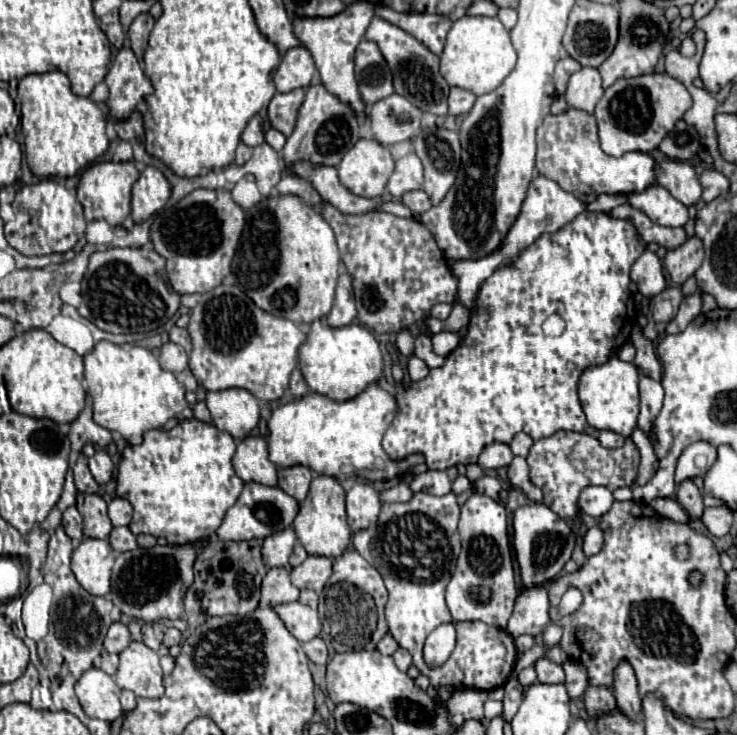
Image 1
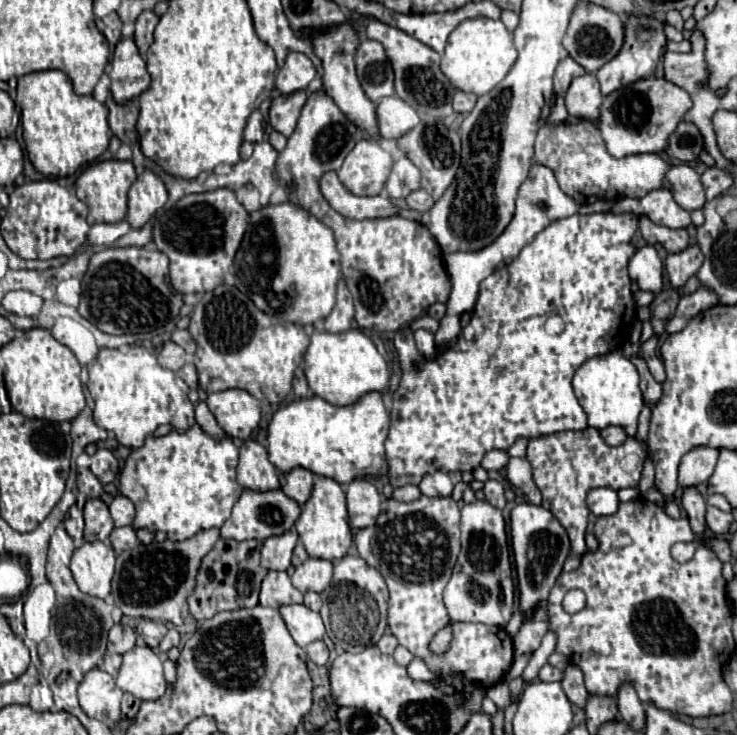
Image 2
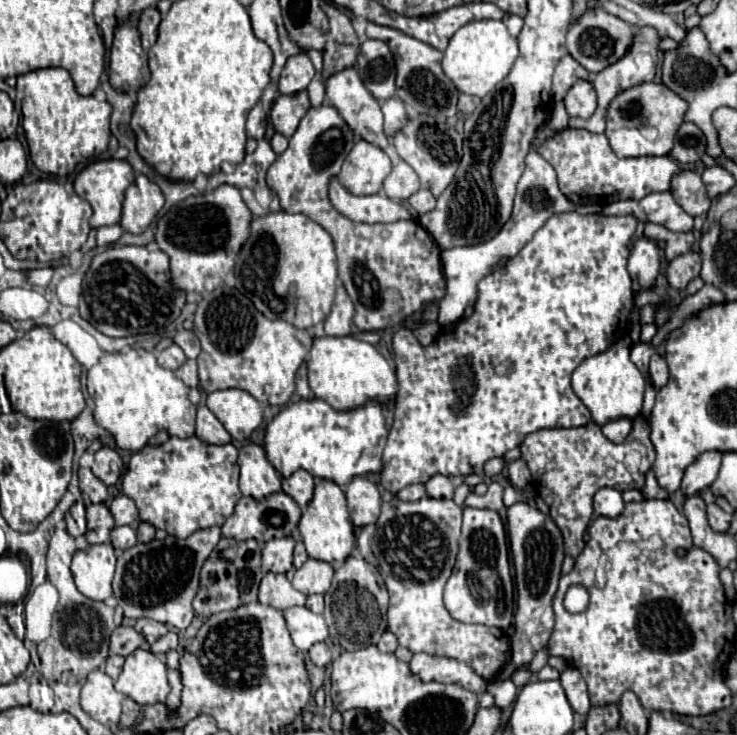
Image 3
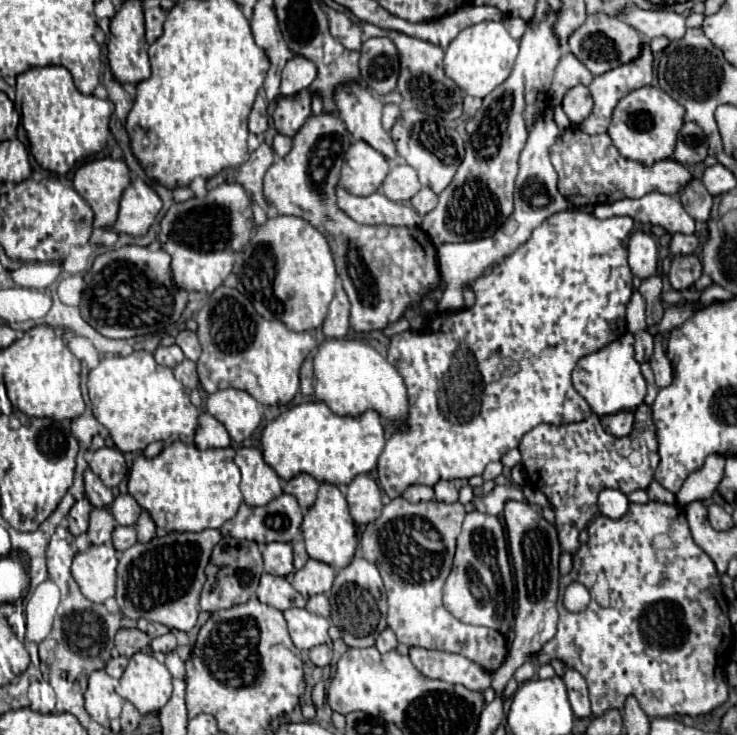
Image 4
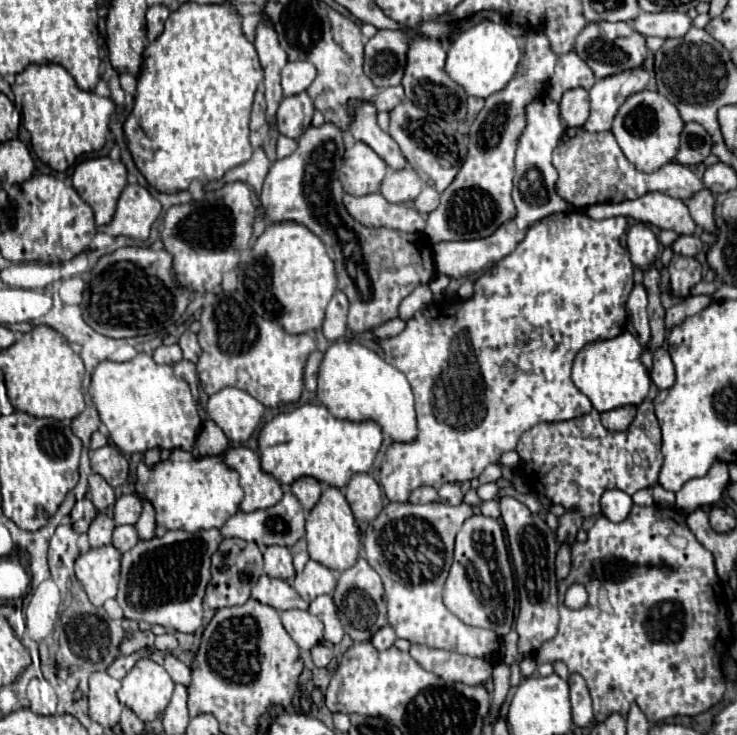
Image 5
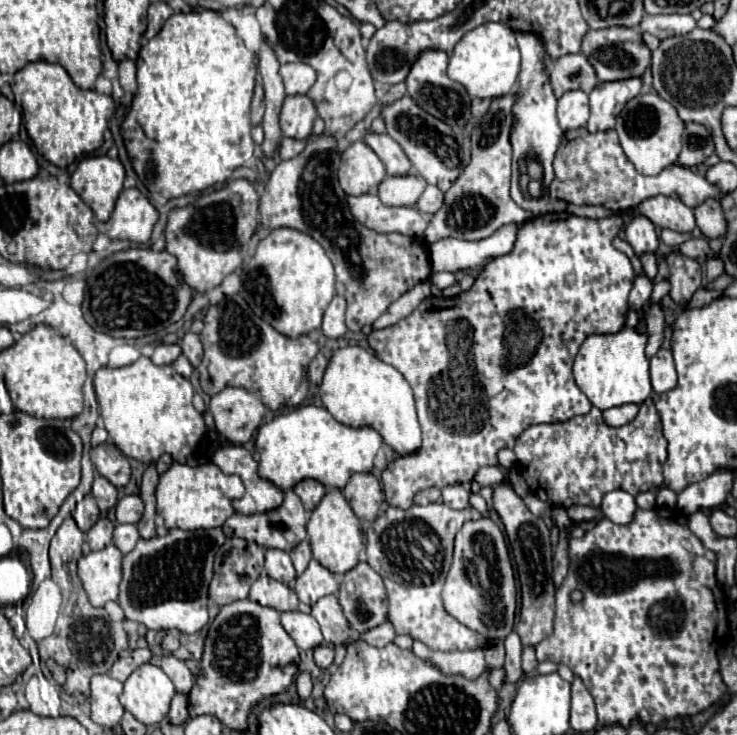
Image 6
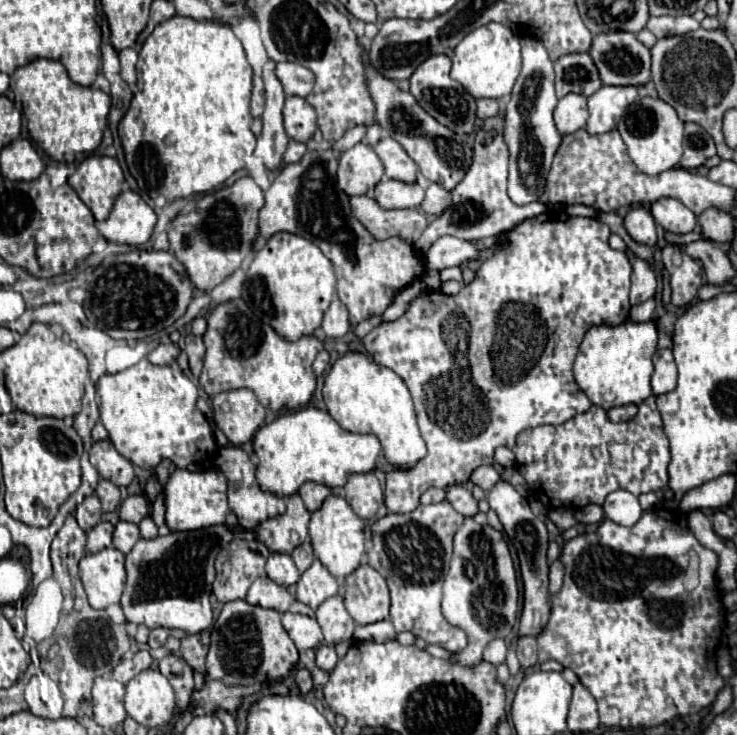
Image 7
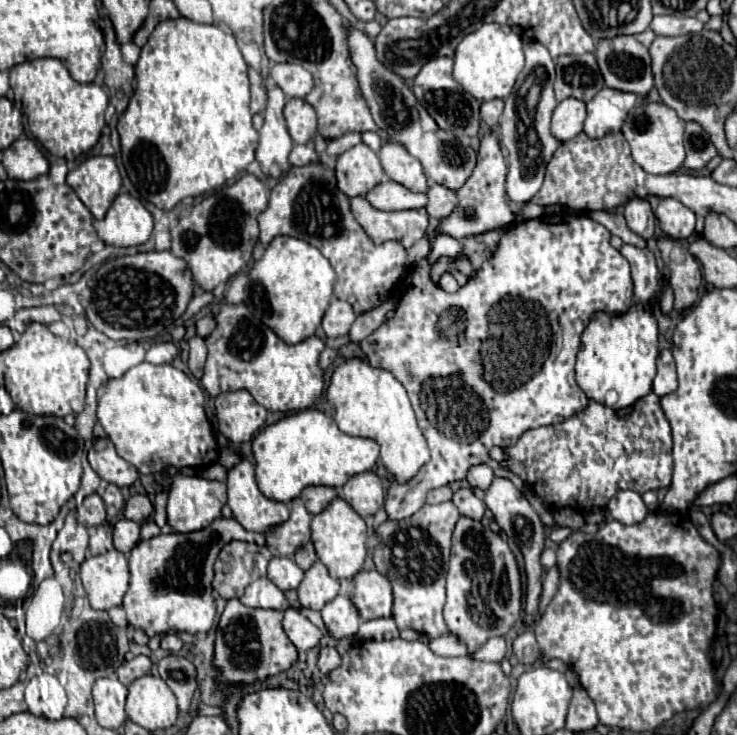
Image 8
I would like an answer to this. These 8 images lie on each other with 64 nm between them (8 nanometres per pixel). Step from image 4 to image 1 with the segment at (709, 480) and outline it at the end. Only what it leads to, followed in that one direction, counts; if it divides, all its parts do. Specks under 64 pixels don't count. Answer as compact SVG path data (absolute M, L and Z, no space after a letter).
M700 440L700 442L690 444L678 458L676 482L706 474L710 470L710 466L714 464L714 460L716 460L716 448L710 442Z

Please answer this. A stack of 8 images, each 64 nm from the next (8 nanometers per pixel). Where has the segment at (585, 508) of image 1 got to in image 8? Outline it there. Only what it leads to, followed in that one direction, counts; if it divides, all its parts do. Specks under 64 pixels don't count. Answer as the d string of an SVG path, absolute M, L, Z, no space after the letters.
M632 490L616 492L606 504L606 518L618 520L622 524L638 524L646 518L648 508L642 502L642 496Z

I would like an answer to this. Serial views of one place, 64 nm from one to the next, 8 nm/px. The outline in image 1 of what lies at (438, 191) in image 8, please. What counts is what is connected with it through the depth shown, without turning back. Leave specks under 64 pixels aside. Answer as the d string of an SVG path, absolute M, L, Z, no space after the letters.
M414 190L414 192L406 192L406 196L402 196L402 202L416 214L422 214L426 210L432 208L432 202L428 198L428 194L424 190Z

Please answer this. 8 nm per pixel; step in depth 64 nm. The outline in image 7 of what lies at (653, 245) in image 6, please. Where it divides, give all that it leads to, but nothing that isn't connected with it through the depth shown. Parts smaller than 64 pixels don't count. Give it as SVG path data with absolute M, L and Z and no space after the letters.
M644 206L632 208L626 218L624 218L624 228L630 234L632 240L636 240L638 244L646 244L646 246L656 246L657 225L654 224L654 218L650 216L650 212Z

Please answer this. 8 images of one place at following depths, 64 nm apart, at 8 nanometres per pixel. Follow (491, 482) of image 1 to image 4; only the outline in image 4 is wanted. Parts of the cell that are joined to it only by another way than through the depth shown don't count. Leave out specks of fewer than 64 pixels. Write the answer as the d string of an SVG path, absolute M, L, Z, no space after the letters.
M496 485L489 493L491 494L491 514L498 515L503 511L503 506L508 499L524 501L526 499L522 490L517 486Z

